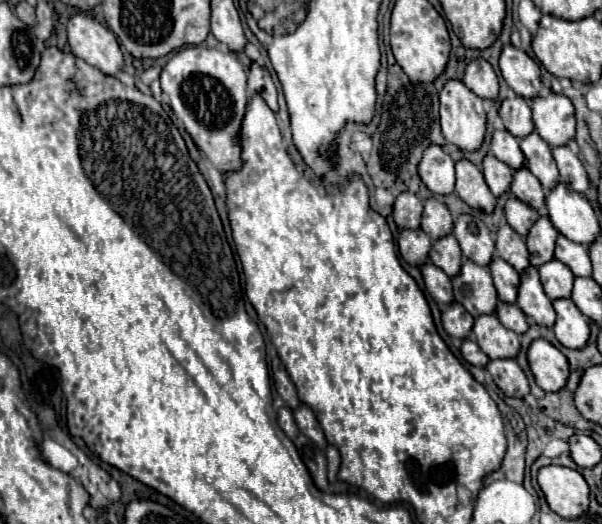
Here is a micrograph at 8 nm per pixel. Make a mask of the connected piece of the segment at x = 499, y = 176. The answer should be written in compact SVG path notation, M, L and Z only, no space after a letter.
M488 154L482 162L482 172L484 172L484 180L494 196L502 196L510 188L512 168L508 164L500 162L498 158Z

